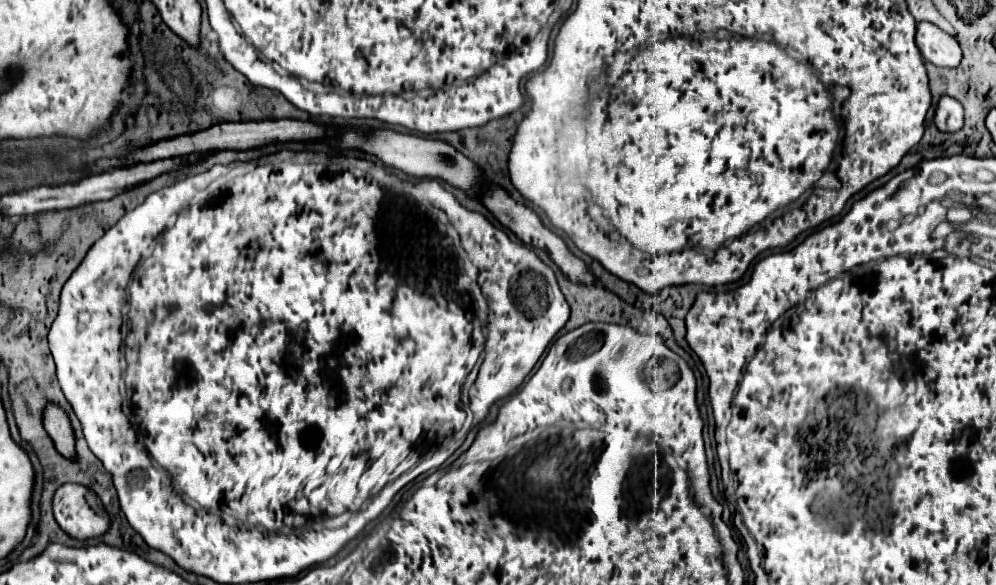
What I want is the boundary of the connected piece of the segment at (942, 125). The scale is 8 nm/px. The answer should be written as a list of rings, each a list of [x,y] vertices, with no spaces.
[[[943,94],[937,100],[933,122],[935,122],[935,126],[941,132],[955,132],[955,130],[959,130],[963,126],[963,106],[955,98]]]

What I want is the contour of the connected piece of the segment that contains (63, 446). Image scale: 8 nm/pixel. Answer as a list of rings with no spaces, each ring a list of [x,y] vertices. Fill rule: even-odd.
[[[57,406],[45,408],[45,430],[55,442],[55,448],[63,452],[63,456],[75,458],[75,442],[73,442],[73,430],[65,416],[65,412]]]

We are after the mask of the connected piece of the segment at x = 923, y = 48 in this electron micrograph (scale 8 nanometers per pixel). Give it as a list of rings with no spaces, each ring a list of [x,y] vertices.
[[[917,22],[915,44],[921,56],[935,66],[955,68],[961,62],[961,48],[957,40],[931,22]]]

